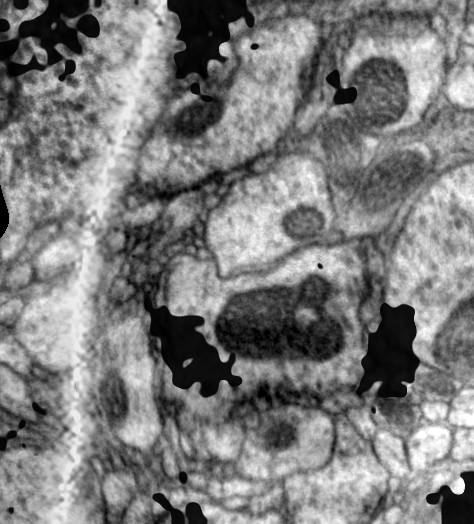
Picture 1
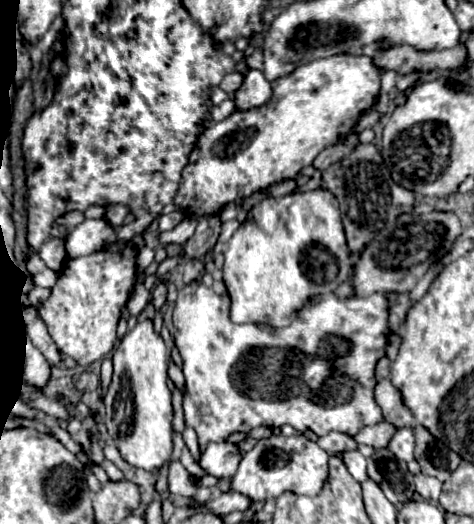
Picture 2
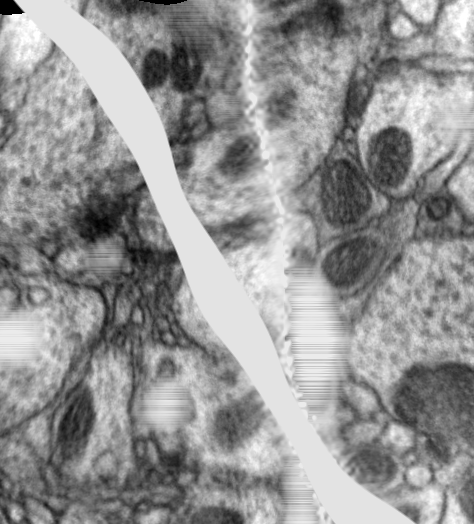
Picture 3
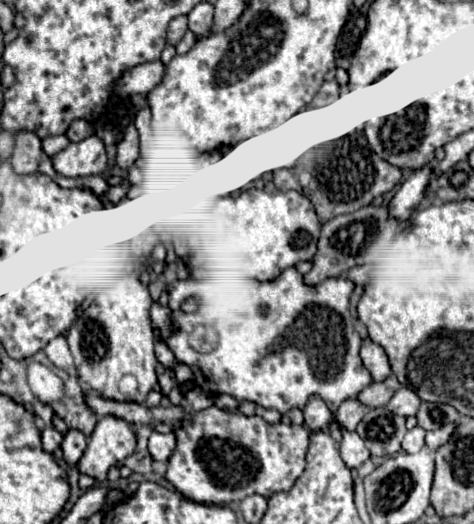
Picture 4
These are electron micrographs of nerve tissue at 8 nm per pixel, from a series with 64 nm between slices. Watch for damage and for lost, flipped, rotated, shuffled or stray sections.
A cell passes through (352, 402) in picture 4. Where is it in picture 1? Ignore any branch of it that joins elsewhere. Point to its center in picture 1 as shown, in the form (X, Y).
(360, 418)

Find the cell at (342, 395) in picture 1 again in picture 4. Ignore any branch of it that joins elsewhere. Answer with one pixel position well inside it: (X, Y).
(319, 417)

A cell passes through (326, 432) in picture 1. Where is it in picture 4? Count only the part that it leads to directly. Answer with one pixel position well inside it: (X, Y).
(223, 454)

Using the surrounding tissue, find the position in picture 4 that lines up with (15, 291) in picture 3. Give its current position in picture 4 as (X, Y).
(0, 199)

